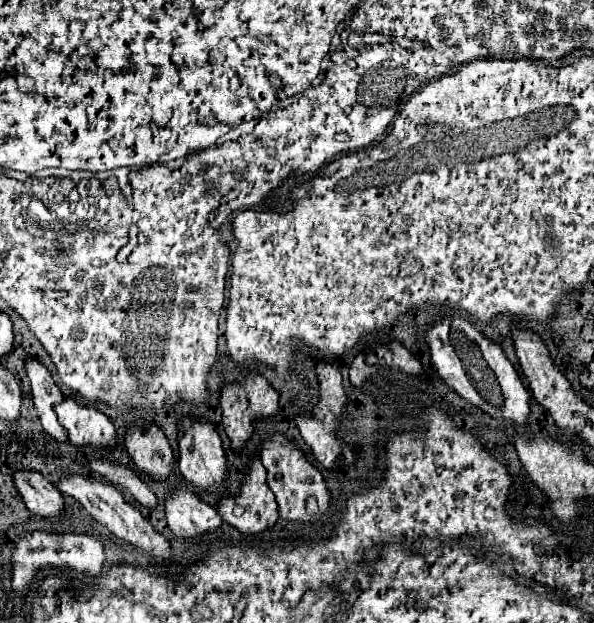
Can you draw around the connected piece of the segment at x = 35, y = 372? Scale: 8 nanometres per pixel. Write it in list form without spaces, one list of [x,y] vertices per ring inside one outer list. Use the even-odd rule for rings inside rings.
[[[28,358],[24,362],[26,366],[26,374],[28,374],[28,380],[32,384],[32,400],[34,400],[34,406],[38,410],[38,416],[40,416],[40,422],[44,426],[44,430],[56,438],[56,440],[68,440],[68,434],[66,430],[58,424],[58,418],[56,418],[56,412],[52,408],[52,404],[56,402],[62,402],[62,392],[60,388],[54,384],[48,368],[38,362],[36,358]]]

